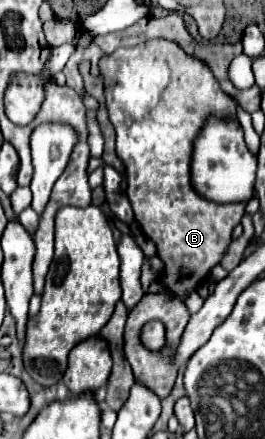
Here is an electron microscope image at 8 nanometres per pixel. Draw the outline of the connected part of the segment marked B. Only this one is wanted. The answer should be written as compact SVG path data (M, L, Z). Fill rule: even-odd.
M152 39L138 43L134 47L118 47L114 53L104 55L98 63L100 75L104 79L104 95L106 95L106 109L110 123L116 129L116 153L126 165L128 175L128 189L126 195L132 203L132 211L136 223L140 225L144 237L148 237L156 245L158 257L164 261L164 273L160 277L162 291L148 293L142 297L140 303L128 313L126 329L124 329L124 353L134 371L134 379L142 381L150 391L154 391L160 399L168 397L176 371L172 363L158 353L150 353L140 343L140 329L146 321L162 321L166 327L166 339L176 345L188 319L190 311L186 307L186 297L204 281L212 267L220 263L228 245L232 241L232 229L240 223L246 203L210 203L210 199L202 199L190 187L190 159L194 149L194 139L206 125L208 117L216 119L238 119L236 117L236 101L222 91L220 83L214 79L210 67L202 63L202 59L192 57L182 51L176 43L166 39Z

